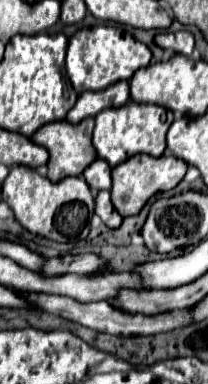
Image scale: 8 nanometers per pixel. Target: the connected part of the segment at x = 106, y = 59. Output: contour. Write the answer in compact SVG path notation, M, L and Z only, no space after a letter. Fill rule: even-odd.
M92 26L78 30L68 42L66 54L66 72L76 88L76 92L84 90L104 90L118 80L130 80L136 70L150 64L152 52L146 44L136 40L130 32L120 26Z

